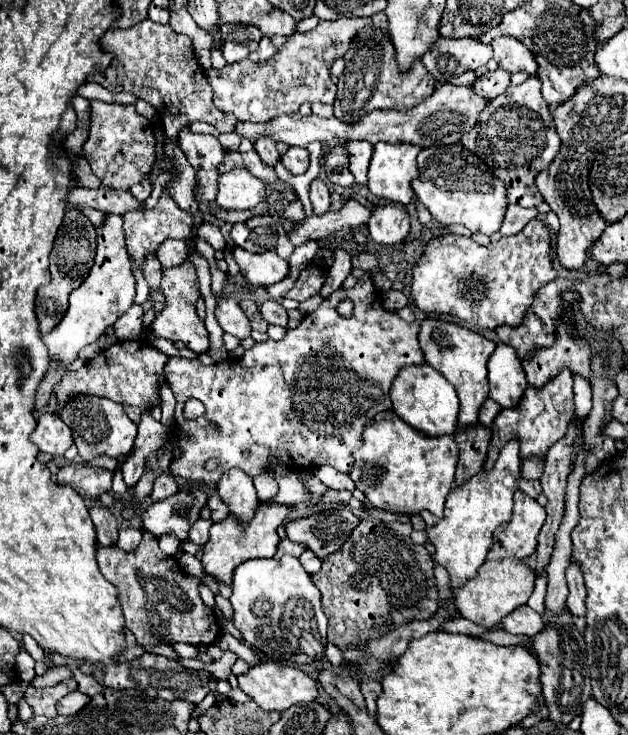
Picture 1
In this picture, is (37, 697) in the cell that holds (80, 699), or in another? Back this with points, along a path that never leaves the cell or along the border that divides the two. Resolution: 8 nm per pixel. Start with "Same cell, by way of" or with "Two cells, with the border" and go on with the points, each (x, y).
Two cells, with the border (57, 715), (57, 703), (64, 696), (66, 696), (66, 694), (77, 691)

